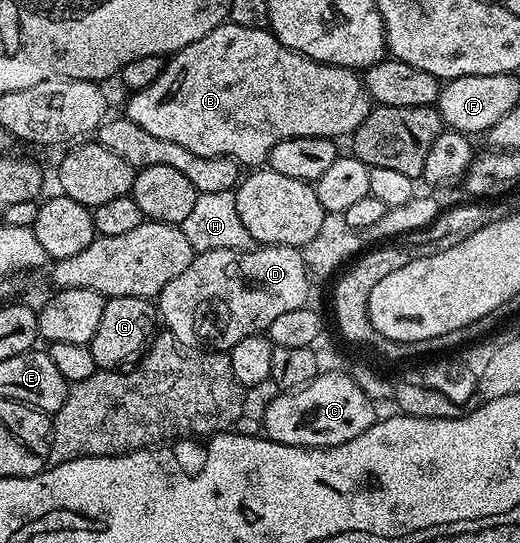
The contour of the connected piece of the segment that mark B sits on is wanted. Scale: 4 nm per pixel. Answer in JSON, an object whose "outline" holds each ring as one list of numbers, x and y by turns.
{"outline":[[230,21,220,23,205,33,205,37,174,52,164,62,157,81,134,92,130,98,126,118,131,119,133,125,141,125,145,133,153,133,153,137,161,137,161,141,177,141,177,145,201,157,224,155,247,169,266,164,269,149,273,149,277,141,285,141,289,137,320,135,335,139,339,135,350,136,357,125,369,117,373,106,362,78,352,68,306,59,281,45,279,38,270,30,245,29,245,25]]}

